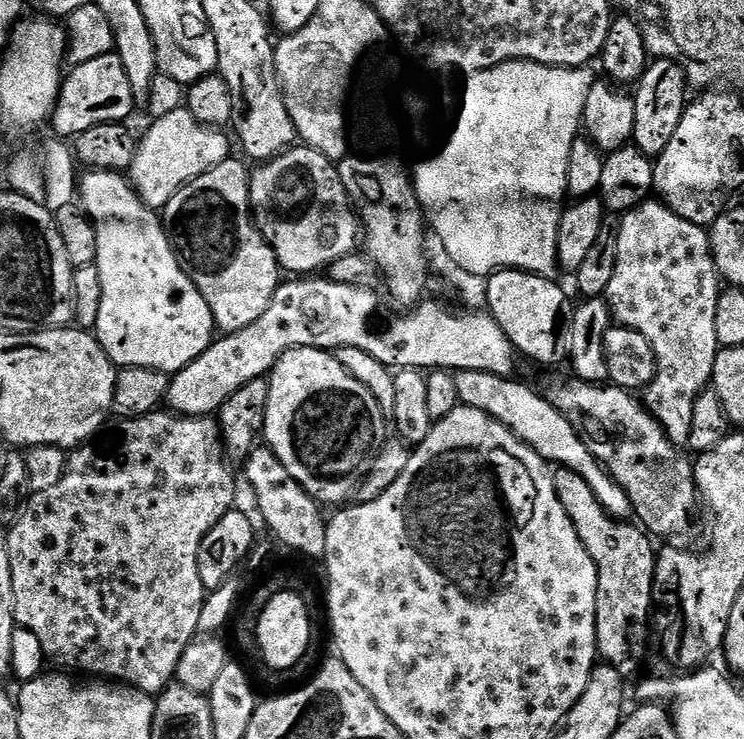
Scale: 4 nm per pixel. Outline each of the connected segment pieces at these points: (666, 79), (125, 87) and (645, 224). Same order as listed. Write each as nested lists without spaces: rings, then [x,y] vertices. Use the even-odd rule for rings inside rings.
[[[653,59],[645,68],[634,88],[636,106],[634,112],[635,147],[640,148],[649,158],[659,158],[662,150],[670,146],[670,138],[678,131],[678,122],[682,122],[682,114],[686,107],[684,95],[690,91],[686,68],[675,60]]]
[[[115,51],[102,54],[102,58],[94,58],[92,62],[75,65],[71,70],[69,76],[67,73],[63,77],[60,96],[50,117],[50,125],[60,135],[57,137],[75,138],[99,124],[119,124],[128,120],[134,101],[122,58],[118,58]]]
[[[649,198],[637,208],[630,209],[619,217],[620,233],[617,240],[617,265],[614,266],[614,274],[610,279],[606,299],[612,309],[612,314],[617,325],[630,330],[638,331],[650,342],[653,352],[656,355],[656,376],[649,382],[647,388],[642,392],[642,403],[651,412],[652,417],[664,428],[672,443],[677,446],[687,445],[690,438],[690,422],[694,419],[694,402],[700,397],[701,392],[709,387],[716,361],[716,353],[720,351],[722,345],[718,342],[718,298],[722,291],[722,277],[716,265],[716,258],[712,253],[712,237],[707,227],[690,222],[682,218],[674,209],[656,198]]]

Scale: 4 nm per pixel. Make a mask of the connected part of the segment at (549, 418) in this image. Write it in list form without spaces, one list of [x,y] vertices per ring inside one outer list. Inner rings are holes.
[[[462,372],[456,376],[456,385],[460,395],[461,405],[482,410],[488,416],[512,429],[518,439],[535,450],[536,453],[548,461],[549,465],[569,468],[583,478],[592,487],[601,506],[607,510],[608,515],[617,518],[628,518],[633,515],[632,503],[622,485],[617,484],[604,470],[603,464],[595,460],[590,450],[578,438],[574,426],[544,400],[539,391],[519,384],[516,378],[495,376],[489,372]]]

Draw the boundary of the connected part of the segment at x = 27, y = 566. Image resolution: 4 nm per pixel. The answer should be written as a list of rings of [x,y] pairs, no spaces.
[[[157,410],[148,416],[137,416],[134,420],[120,418],[115,422],[117,424],[112,429],[109,427],[95,442],[81,444],[75,449],[68,456],[62,482],[58,482],[58,486],[53,486],[50,490],[33,492],[28,503],[19,509],[17,516],[20,517],[7,529],[10,578],[13,579],[14,590],[13,618],[19,627],[30,630],[38,637],[45,657],[51,663],[53,660],[54,663],[61,664],[64,667],[61,669],[75,670],[92,678],[123,682],[139,692],[159,694],[173,683],[182,650],[186,650],[186,646],[197,639],[200,632],[198,618],[202,614],[206,590],[202,586],[202,578],[198,578],[198,550],[208,531],[227,512],[233,511],[236,476],[232,473],[233,465],[226,459],[222,433],[215,419],[177,416],[168,410]]]

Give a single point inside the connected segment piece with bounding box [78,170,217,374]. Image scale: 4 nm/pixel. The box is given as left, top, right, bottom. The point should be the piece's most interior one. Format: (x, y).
(152, 315)

